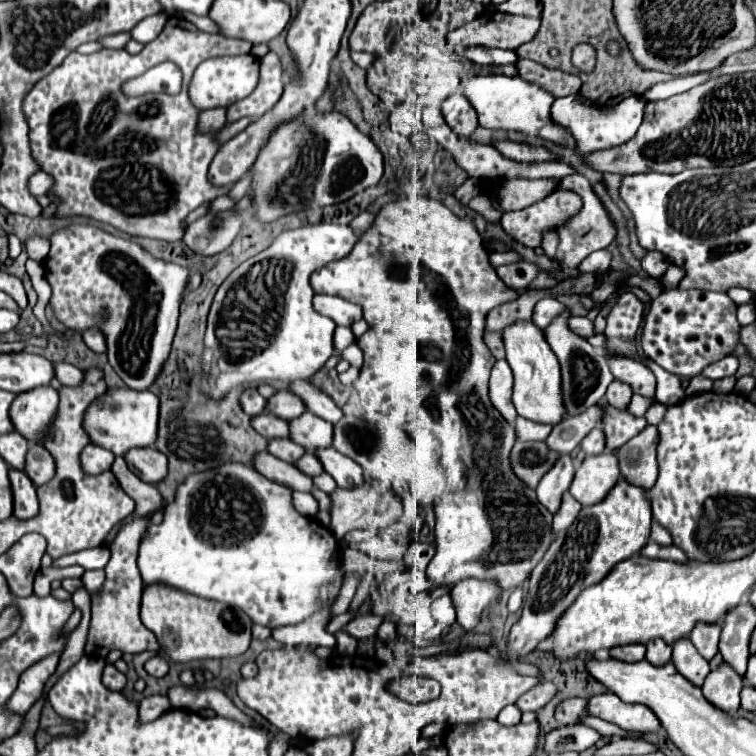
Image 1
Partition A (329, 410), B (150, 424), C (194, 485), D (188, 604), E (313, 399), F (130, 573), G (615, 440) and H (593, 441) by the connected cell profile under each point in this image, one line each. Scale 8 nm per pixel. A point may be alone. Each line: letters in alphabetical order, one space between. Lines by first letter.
A E
B
C
D
F
G
H

